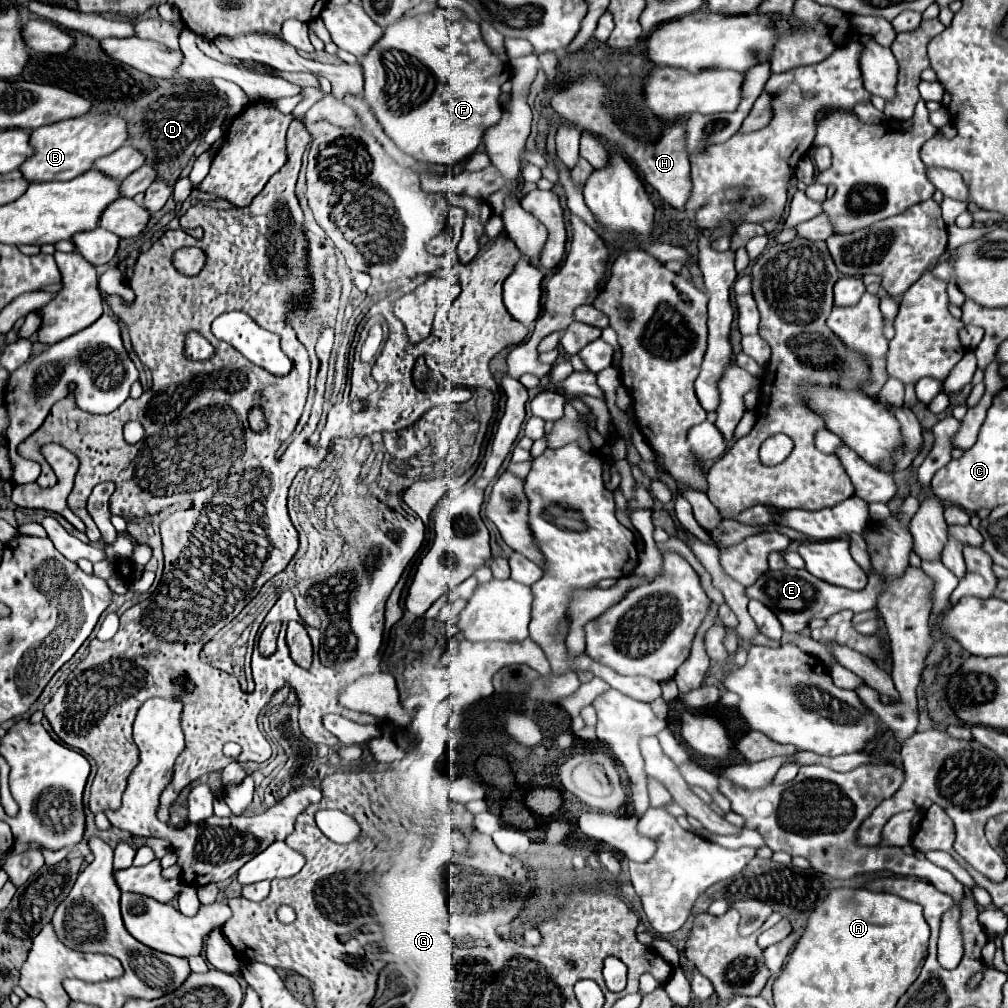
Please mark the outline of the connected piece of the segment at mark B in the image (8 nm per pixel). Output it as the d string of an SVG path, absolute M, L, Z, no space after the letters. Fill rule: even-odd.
M96 114L92 118L80 116L62 122L54 122L42 128L36 128L30 134L30 144L34 146L34 156L28 158L20 170L32 182L48 180L72 180L88 170L102 156L112 154L128 140L128 122L112 114Z

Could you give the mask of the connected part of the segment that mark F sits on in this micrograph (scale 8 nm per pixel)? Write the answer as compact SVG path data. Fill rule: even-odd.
M436 8L388 26L384 36L360 58L360 64L364 68L364 98L370 110L394 144L418 162L456 166L478 150L486 128L498 124L502 116L500 86L510 78L508 64L482 40L480 24L468 20L460 10Z

